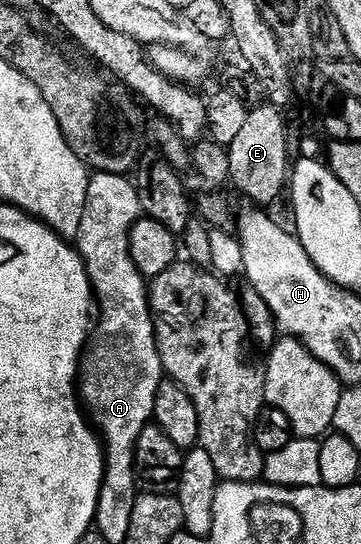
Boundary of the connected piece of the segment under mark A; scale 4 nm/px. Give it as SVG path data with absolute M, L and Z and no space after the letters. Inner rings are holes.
M97 172L90 177L75 249L85 262L99 317L92 327L79 363L79 402L103 443L105 485L101 487L101 506L105 508L115 505L120 494L134 493L135 444L139 440L139 432L143 432L143 428L153 422L155 392L163 381L161 357L157 351L157 333L153 330L153 314L149 311L147 279L139 272L139 268L135 268L135 260L129 254L129 235L142 217L137 187L126 175Z

